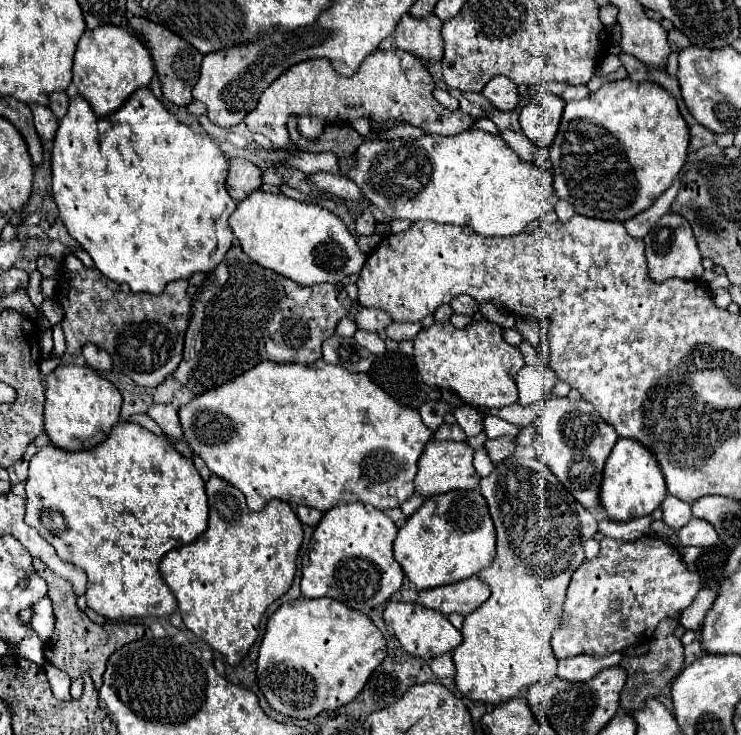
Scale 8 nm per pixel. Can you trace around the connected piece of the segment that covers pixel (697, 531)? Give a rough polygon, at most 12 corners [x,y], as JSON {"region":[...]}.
{"region":[[690,519],[678,531],[678,541],[712,547],[718,533],[704,519]]}

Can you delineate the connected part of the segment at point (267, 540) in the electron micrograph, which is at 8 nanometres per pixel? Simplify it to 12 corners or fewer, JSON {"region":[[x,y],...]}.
{"region":[[206,483],[208,531],[160,573],[184,625],[236,665],[290,589],[304,531]]}

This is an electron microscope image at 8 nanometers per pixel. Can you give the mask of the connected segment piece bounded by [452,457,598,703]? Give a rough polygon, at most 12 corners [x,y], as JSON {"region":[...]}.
{"region":[[540,459],[480,479],[492,595],[452,651],[468,699],[556,677],[598,521]]}

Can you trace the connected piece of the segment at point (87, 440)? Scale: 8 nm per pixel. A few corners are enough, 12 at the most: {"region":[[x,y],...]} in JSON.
{"region":[[88,365],[46,377],[44,431],[64,451],[102,443],[122,395]]}

